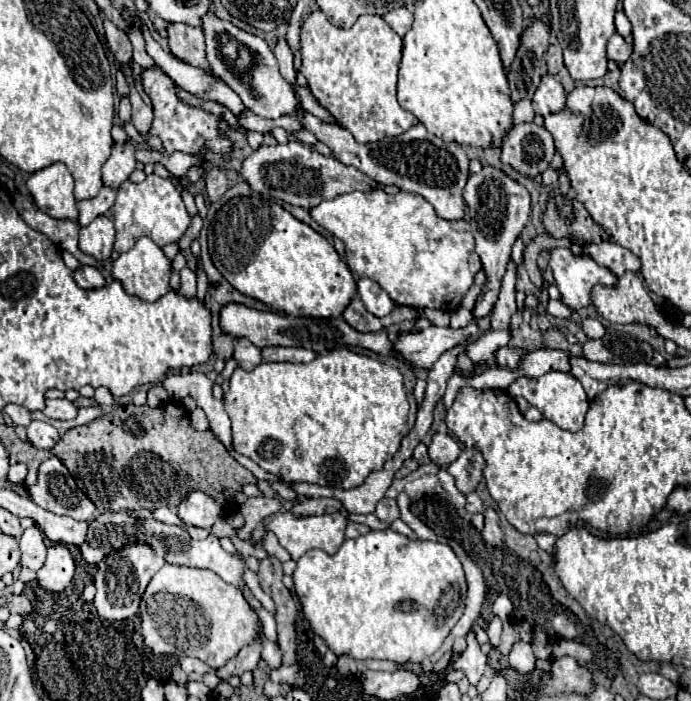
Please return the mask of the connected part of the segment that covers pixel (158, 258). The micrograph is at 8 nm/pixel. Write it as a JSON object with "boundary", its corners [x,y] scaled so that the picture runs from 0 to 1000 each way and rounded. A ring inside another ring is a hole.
{"boundary":[[[204,338],[192,355],[187,355],[184,361],[175,361],[161,384],[164,398],[172,398],[187,421],[195,421],[207,429],[227,429],[239,418],[245,418],[247,415],[247,409],[245,409],[247,389],[250,389],[247,372],[239,367],[233,352],[227,352],[216,338]]]}

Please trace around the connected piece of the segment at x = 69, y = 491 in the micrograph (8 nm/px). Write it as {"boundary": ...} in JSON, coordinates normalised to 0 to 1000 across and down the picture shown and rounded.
{"boundary":[[[71,652],[59,660],[54,689],[42,695],[42,709],[56,723],[109,743],[126,743],[137,735],[137,720],[111,695],[106,678],[82,652]]]}

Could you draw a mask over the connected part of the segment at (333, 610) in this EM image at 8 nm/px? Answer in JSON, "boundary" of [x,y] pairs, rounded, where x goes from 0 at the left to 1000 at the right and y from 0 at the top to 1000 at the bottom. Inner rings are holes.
{"boundary":[[[534,757],[531,763],[522,763],[517,769],[499,769],[493,783],[476,795],[470,786],[465,783],[450,783],[444,786],[433,800],[430,800],[430,812],[424,815],[424,832],[427,832],[427,846],[433,852],[436,860],[436,874],[438,880],[447,886],[450,897],[456,906],[462,906],[473,923],[488,934],[505,934],[511,940],[566,940],[566,943],[598,943],[598,946],[609,946],[612,940],[624,937],[644,914],[644,909],[650,906],[653,894],[658,894],[658,889],[664,886],[664,877],[670,877],[670,866],[673,866],[673,849],[676,849],[676,832],[673,832],[673,820],[670,820],[670,809],[661,797],[661,792],[656,789],[656,783],[650,777],[641,775],[627,775],[627,772],[598,772],[580,760],[572,757]]]}

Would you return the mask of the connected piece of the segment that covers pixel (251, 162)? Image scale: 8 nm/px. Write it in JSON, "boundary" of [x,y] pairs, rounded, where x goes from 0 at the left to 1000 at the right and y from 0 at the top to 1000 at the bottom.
{"boundary":[[[421,198],[412,207],[378,207],[352,230],[349,252],[360,261],[366,272],[395,284],[407,284],[421,292],[433,292],[438,298],[459,295],[467,284],[485,284],[496,275],[534,275],[537,270],[546,270],[546,261],[520,241],[496,235],[482,221],[465,221],[453,210],[438,207],[430,198]]]}

